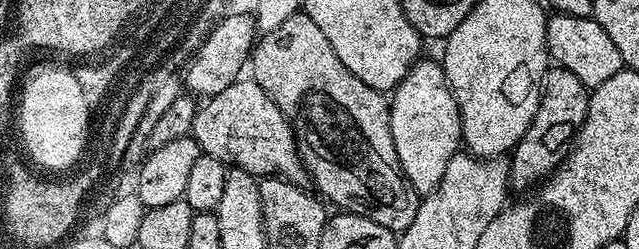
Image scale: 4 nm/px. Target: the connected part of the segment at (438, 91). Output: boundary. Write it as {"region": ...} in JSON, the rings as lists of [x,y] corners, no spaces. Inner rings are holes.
{"region":[[[427,58],[417,60],[402,82],[391,93],[390,130],[398,162],[414,190],[421,194],[433,192],[446,174],[450,158],[461,151],[460,108],[448,85],[443,63]]]}

